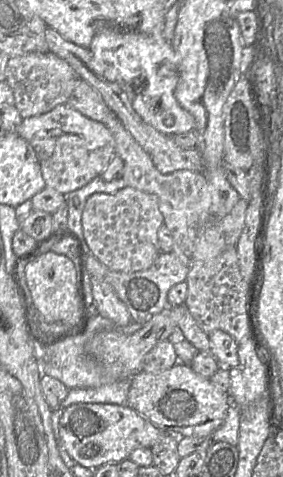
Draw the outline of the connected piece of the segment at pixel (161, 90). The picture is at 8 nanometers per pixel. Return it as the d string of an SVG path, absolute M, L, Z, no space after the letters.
M104 28L96 33L88 49L92 54L92 66L100 76L117 84L135 84L132 107L156 130L175 135L196 128L194 117L175 97L179 80L178 58L171 42L163 37L162 32L144 34Z

